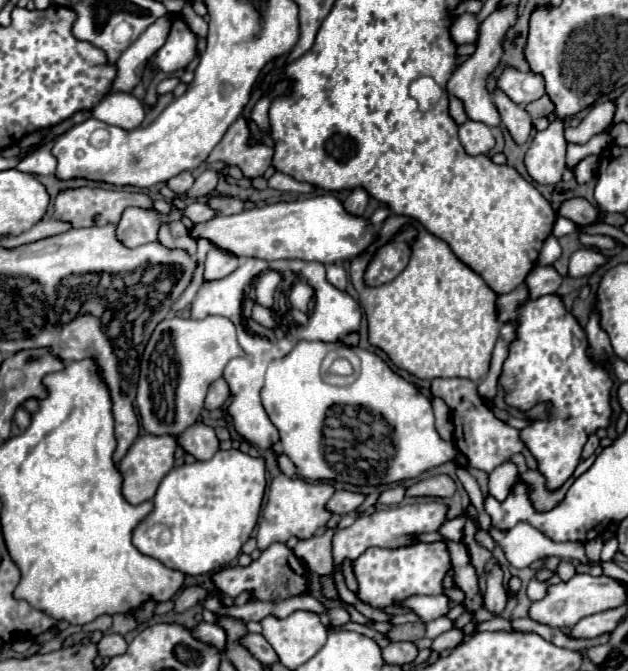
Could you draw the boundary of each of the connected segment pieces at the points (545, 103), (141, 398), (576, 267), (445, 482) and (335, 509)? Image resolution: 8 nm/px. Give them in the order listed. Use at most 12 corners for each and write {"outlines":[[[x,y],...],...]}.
{"outlines":[[[549,96],[529,102],[525,110],[531,118],[543,118],[553,112]],[[227,318],[161,320],[137,408],[181,436],[241,348]],[[593,248],[570,258],[568,277],[593,274],[608,258]],[[441,474],[419,480],[407,496],[449,498],[455,482]],[[349,490],[335,492],[327,502],[331,514],[355,512],[365,500]]]}

